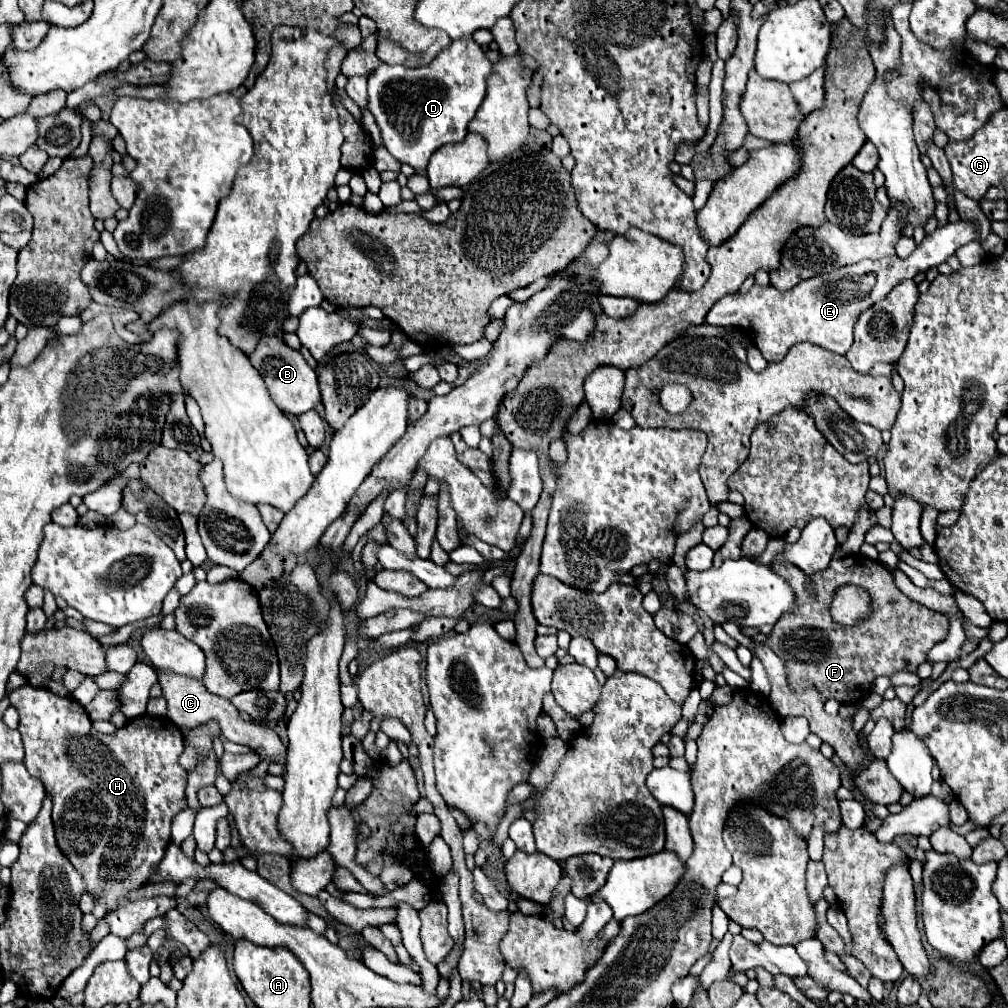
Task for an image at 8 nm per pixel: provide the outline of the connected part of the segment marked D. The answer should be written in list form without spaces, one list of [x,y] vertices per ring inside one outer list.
[[[472,37],[452,41],[450,47],[440,51],[434,61],[424,67],[380,63],[380,67],[376,67],[376,71],[368,77],[368,109],[376,117],[386,149],[400,163],[408,163],[416,169],[416,173],[422,173],[436,149],[448,143],[460,143],[466,137],[468,123],[474,119],[480,103],[486,97],[488,75],[492,75],[492,61]]]

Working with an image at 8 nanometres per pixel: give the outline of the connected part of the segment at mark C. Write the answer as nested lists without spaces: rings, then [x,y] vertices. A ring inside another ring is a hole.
[[[158,671],[158,677],[160,677],[158,681],[162,685],[162,695],[168,701],[168,717],[178,727],[198,727],[198,725],[208,723],[208,721],[218,721],[220,729],[222,729],[222,735],[226,739],[250,747],[256,755],[260,755],[260,759],[270,759],[272,763],[280,763],[280,765],[286,767],[286,747],[282,745],[280,737],[272,729],[268,729],[262,723],[242,721],[240,715],[238,715],[238,711],[236,711],[236,707],[226,697],[210,693],[196,679],[182,677],[182,675],[176,675],[176,673],[170,673],[170,671]]]

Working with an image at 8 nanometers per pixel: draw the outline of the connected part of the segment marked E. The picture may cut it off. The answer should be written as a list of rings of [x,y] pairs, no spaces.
[[[946,223],[932,235],[926,235],[924,241],[906,259],[900,259],[896,255],[880,261],[864,259],[854,265],[838,267],[830,273],[806,279],[790,291],[778,291],[772,285],[752,285],[752,289],[744,295],[730,293],[716,301],[706,315],[706,323],[744,331],[750,339],[754,339],[754,345],[770,363],[782,361],[786,351],[802,341],[810,341],[838,355],[846,355],[854,341],[854,325],[864,309],[884,299],[900,281],[912,279],[920,271],[928,271],[930,267],[946,263],[946,259],[954,255],[958,247],[978,239],[978,233],[974,231],[974,223]]]

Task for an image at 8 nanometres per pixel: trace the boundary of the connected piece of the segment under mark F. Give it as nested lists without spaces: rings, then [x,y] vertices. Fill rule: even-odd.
[[[846,555],[832,559],[824,571],[812,577],[806,577],[794,565],[772,563],[770,567],[782,575],[794,591],[802,591],[802,611],[782,615],[766,639],[766,647],[786,663],[786,681],[792,691],[814,687],[822,695],[822,701],[838,699],[840,703],[858,703],[870,693],[868,689],[876,677],[898,671],[916,673],[918,665],[926,661],[928,651],[948,637],[948,617],[906,597],[880,561],[864,555]],[[810,583],[814,591],[808,589]],[[844,585],[862,587],[872,599],[870,615],[854,627],[838,627],[830,615],[830,603]]]

